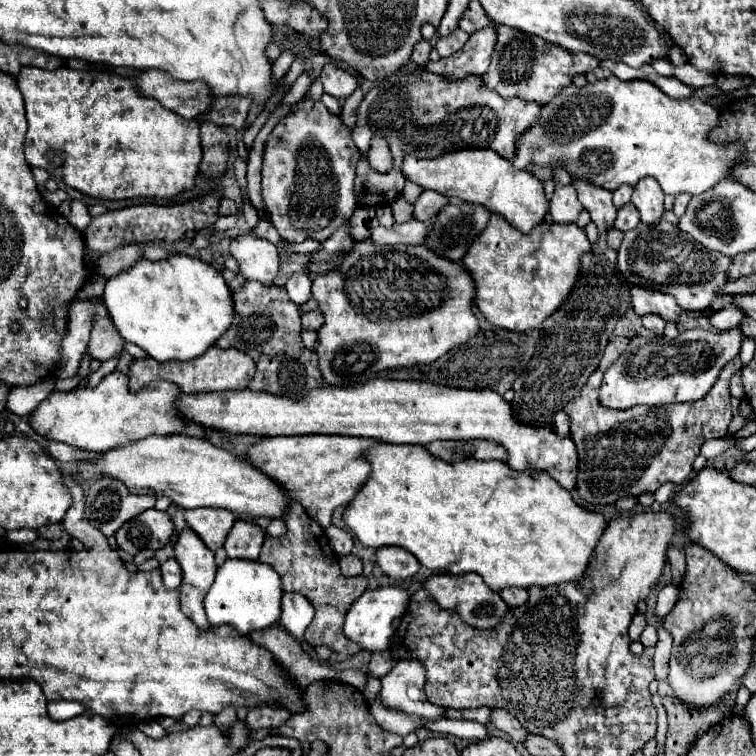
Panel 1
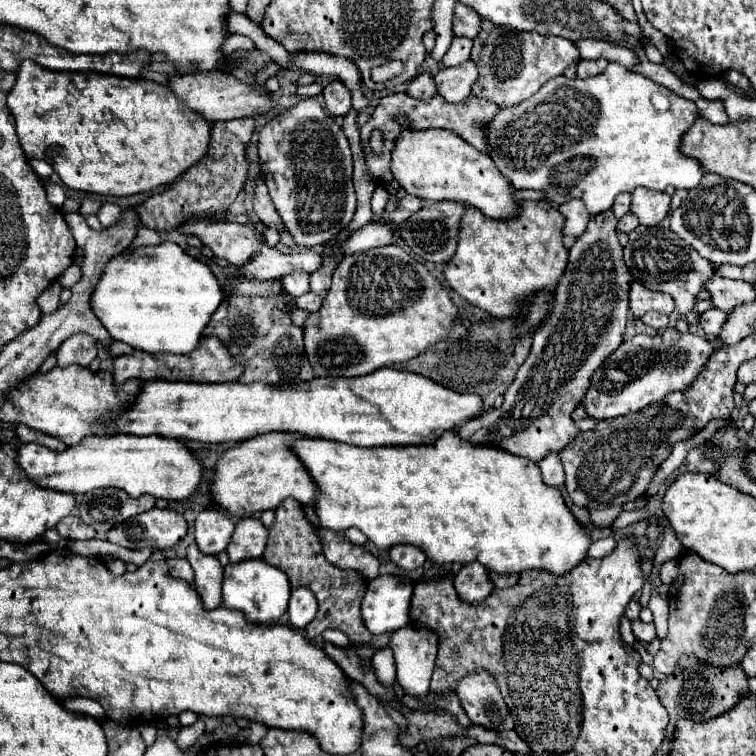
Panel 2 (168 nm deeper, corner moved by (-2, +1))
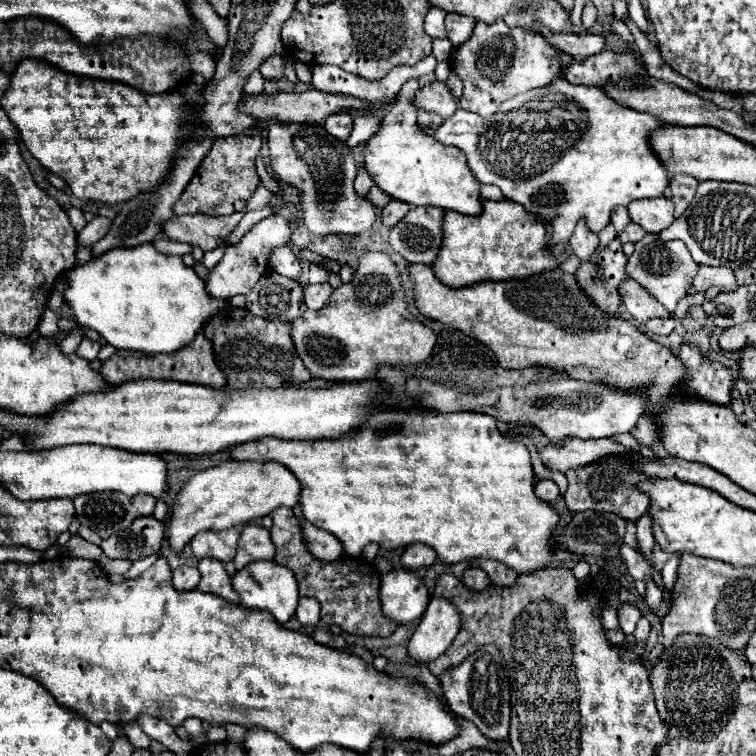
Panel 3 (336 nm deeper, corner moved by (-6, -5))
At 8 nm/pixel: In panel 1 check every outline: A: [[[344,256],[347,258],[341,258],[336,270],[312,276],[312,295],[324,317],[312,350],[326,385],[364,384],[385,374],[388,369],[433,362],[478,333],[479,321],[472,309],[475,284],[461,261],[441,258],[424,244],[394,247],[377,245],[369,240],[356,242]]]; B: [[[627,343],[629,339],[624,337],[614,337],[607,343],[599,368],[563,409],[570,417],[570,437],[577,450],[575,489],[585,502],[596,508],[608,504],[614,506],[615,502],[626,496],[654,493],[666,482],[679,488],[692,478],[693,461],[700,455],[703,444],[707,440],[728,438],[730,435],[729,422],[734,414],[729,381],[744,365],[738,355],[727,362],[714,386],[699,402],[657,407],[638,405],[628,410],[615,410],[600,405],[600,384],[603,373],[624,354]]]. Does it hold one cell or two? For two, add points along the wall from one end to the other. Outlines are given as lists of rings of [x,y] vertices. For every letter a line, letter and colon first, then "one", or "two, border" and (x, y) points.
A: one
B: one

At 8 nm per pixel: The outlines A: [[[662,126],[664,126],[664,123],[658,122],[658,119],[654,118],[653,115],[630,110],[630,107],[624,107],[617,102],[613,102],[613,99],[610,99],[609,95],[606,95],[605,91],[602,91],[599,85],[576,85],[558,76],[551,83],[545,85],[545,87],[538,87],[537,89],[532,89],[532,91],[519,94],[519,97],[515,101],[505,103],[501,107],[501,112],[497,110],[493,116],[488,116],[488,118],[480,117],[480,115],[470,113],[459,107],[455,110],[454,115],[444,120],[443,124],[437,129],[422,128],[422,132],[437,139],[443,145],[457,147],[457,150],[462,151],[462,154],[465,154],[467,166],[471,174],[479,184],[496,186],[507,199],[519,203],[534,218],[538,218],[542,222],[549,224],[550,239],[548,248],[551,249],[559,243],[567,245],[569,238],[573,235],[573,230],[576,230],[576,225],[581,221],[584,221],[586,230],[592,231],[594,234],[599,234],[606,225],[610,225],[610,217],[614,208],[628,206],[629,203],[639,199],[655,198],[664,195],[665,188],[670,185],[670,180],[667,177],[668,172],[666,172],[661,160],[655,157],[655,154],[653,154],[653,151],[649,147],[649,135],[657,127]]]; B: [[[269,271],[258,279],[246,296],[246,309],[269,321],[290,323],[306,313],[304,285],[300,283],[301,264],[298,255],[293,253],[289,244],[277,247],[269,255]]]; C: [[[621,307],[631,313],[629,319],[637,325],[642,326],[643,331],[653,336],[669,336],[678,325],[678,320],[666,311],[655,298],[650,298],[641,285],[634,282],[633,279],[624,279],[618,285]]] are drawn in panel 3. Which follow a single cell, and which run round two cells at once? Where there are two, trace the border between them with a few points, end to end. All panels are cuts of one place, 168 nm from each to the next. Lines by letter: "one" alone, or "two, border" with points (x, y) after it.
A: one
B: two, border (269, 271), (271, 270), (299, 280)
C: two, border (670, 315), (653, 317), (642, 326)

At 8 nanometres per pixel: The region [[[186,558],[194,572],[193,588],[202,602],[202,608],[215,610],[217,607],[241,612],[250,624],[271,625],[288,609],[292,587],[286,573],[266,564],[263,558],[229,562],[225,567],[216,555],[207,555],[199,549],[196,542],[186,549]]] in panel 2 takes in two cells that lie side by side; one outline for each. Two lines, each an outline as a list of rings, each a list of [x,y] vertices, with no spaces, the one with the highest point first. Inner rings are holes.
[[[196,542],[186,549],[186,558],[194,572],[193,588],[202,602],[202,608],[215,610],[222,606],[222,581],[224,566],[216,555],[207,555]]]
[[[263,558],[239,561],[239,563],[229,562],[224,567],[222,608],[241,612],[250,624],[276,624],[288,609],[291,590],[286,573],[266,564]]]

